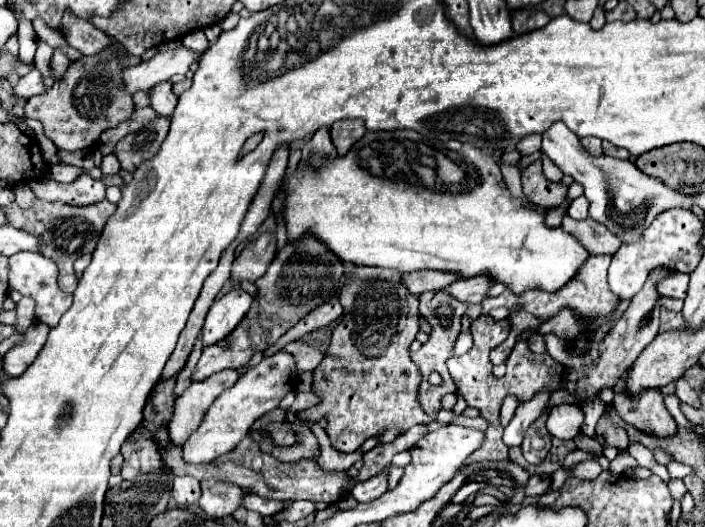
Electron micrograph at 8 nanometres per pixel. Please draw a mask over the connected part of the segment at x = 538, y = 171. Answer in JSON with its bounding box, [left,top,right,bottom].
[522,160,566,208]

